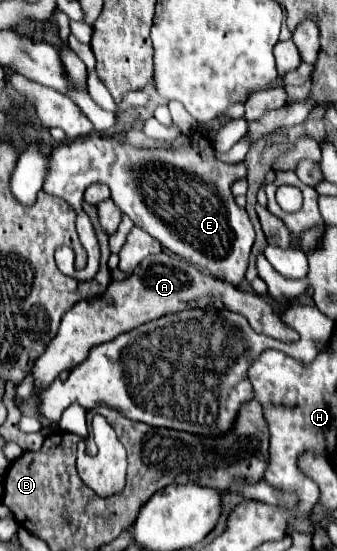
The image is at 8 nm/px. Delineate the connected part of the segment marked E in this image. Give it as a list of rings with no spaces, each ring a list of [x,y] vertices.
[[[194,132],[194,138],[186,146],[180,148],[158,148],[158,150],[140,150],[132,148],[130,144],[122,142],[120,134],[94,134],[94,138],[78,138],[66,144],[60,144],[50,154],[50,172],[44,184],[44,192],[50,192],[58,198],[64,198],[68,204],[72,204],[78,212],[76,228],[80,236],[80,244],[88,254],[88,262],[84,268],[76,268],[76,254],[72,248],[62,246],[56,252],[56,264],[66,276],[74,276],[78,280],[90,280],[94,272],[98,272],[100,266],[100,247],[97,236],[88,215],[82,210],[84,190],[90,184],[106,184],[112,192],[114,202],[120,206],[120,210],[134,222],[134,226],[144,228],[150,236],[154,236],[164,248],[170,252],[186,258],[188,262],[196,264],[196,260],[204,260],[204,270],[228,280],[230,284],[238,286],[244,280],[250,248],[254,244],[254,228],[250,224],[250,218],[244,208],[240,208],[234,202],[232,196],[232,184],[236,180],[246,178],[246,164],[226,164],[216,158],[216,150],[210,138],[204,138],[202,132]]]

